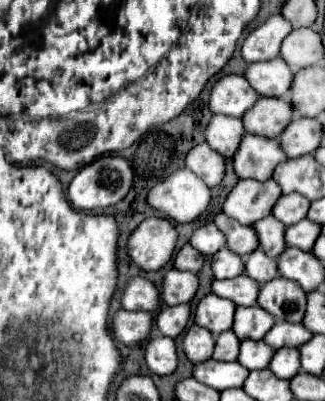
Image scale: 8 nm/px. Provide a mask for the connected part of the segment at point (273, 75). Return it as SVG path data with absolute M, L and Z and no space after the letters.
M275 57L269 61L249 63L243 77L263 97L287 97L289 81L293 81L293 71L281 57Z

